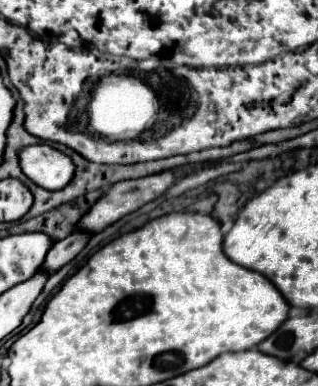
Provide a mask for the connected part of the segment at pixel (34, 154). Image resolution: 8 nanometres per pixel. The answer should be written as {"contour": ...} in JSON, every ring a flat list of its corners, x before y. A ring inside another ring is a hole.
{"contour":[[49,145,23,147,19,159,25,175,47,191,63,189,75,177,75,163,71,157]]}

